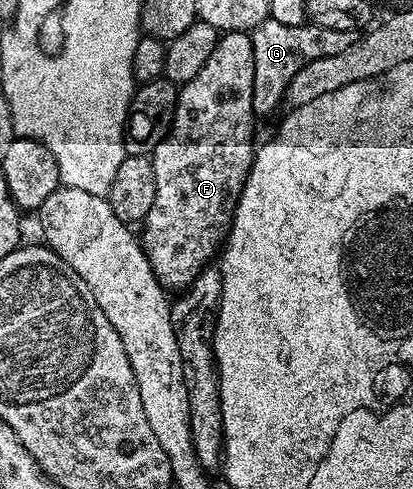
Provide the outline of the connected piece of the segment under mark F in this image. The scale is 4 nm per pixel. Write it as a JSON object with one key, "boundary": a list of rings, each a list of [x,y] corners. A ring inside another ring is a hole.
{"boundary":[[[242,30],[224,33],[217,48],[213,48],[213,56],[205,60],[201,72],[197,72],[193,80],[179,86],[177,112],[173,116],[171,131],[149,155],[153,164],[153,176],[157,176],[157,196],[153,199],[153,208],[149,208],[141,223],[141,243],[156,274],[156,280],[168,292],[186,290],[193,284],[193,280],[197,280],[200,272],[216,261],[231,228],[235,204],[249,176],[251,161],[256,152],[256,147],[251,146],[257,121],[256,112],[251,106],[254,75],[250,33]]]}

